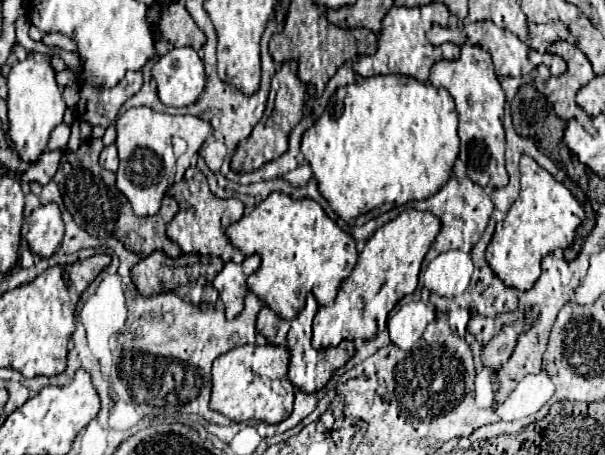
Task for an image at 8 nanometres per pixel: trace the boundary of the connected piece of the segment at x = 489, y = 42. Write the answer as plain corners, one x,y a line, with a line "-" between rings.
490,21
470,23
468,27
468,41
480,45
484,51
492,55
492,63
496,75
525,75
542,64
542,54
522,43
510,31
496,27

